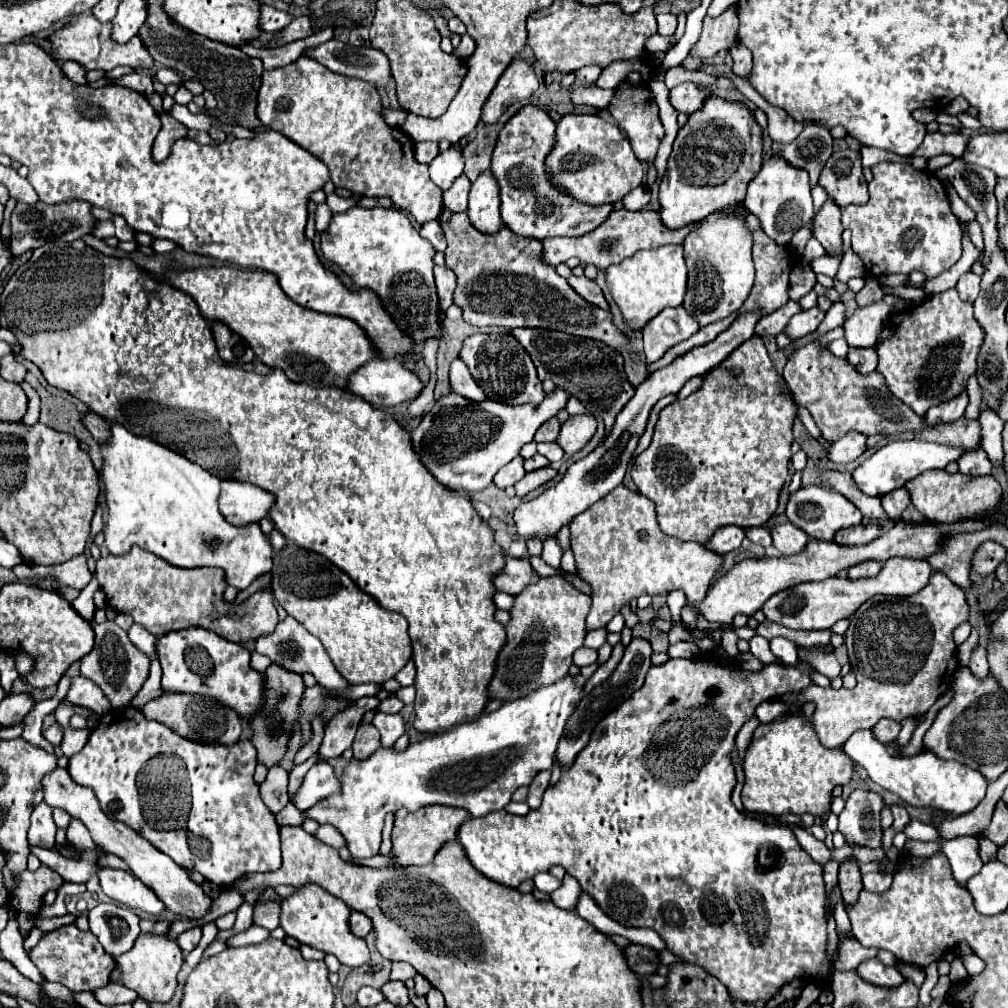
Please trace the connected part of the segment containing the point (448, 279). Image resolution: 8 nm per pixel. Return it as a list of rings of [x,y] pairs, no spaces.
[[[434,266],[434,278],[436,278],[438,296],[440,296],[440,318],[443,321],[446,308],[454,304],[452,298],[454,298],[454,288],[456,288],[456,276],[446,266]]]

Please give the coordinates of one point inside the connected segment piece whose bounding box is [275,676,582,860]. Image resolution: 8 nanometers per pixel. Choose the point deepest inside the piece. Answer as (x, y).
(478, 765)

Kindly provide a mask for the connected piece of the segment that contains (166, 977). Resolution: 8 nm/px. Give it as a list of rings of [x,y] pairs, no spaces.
[[[140,934],[134,942],[134,948],[124,956],[116,958],[120,970],[120,982],[134,990],[146,1002],[170,1002],[176,990],[176,974],[182,968],[182,950],[174,940],[156,934]]]

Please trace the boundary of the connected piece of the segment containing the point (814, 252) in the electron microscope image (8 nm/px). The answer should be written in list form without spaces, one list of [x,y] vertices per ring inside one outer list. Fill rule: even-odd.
[[[812,236],[812,238],[808,241],[804,249],[802,257],[803,260],[806,263],[810,264],[813,260],[824,256],[828,256],[825,249],[820,244],[820,242],[818,242],[818,240],[816,240],[816,238]]]

